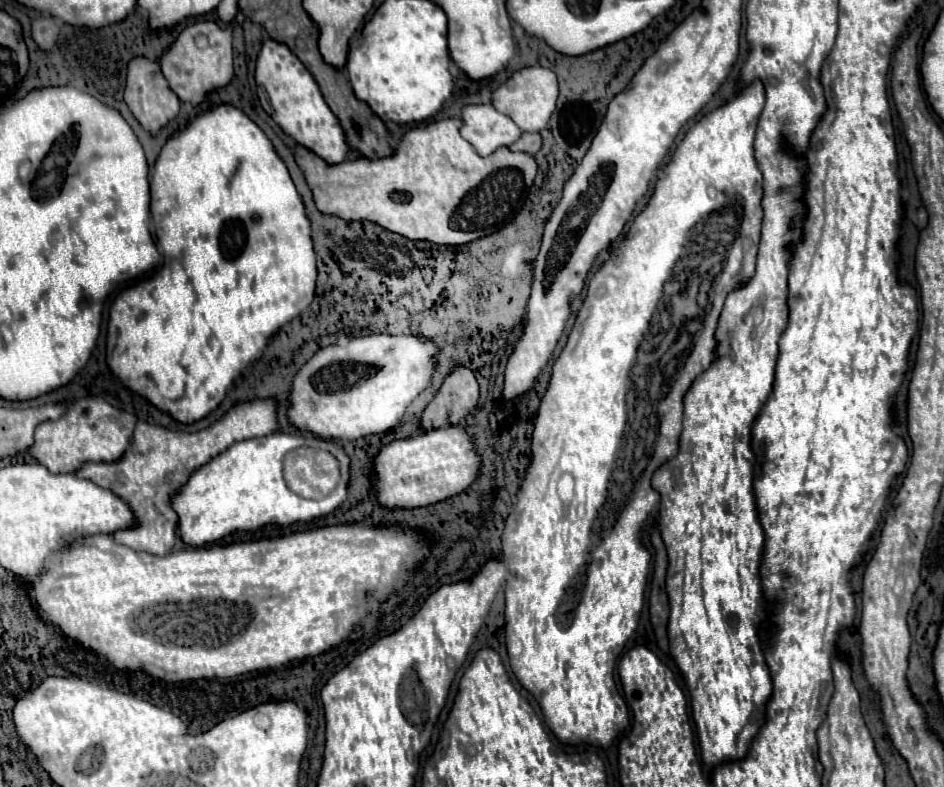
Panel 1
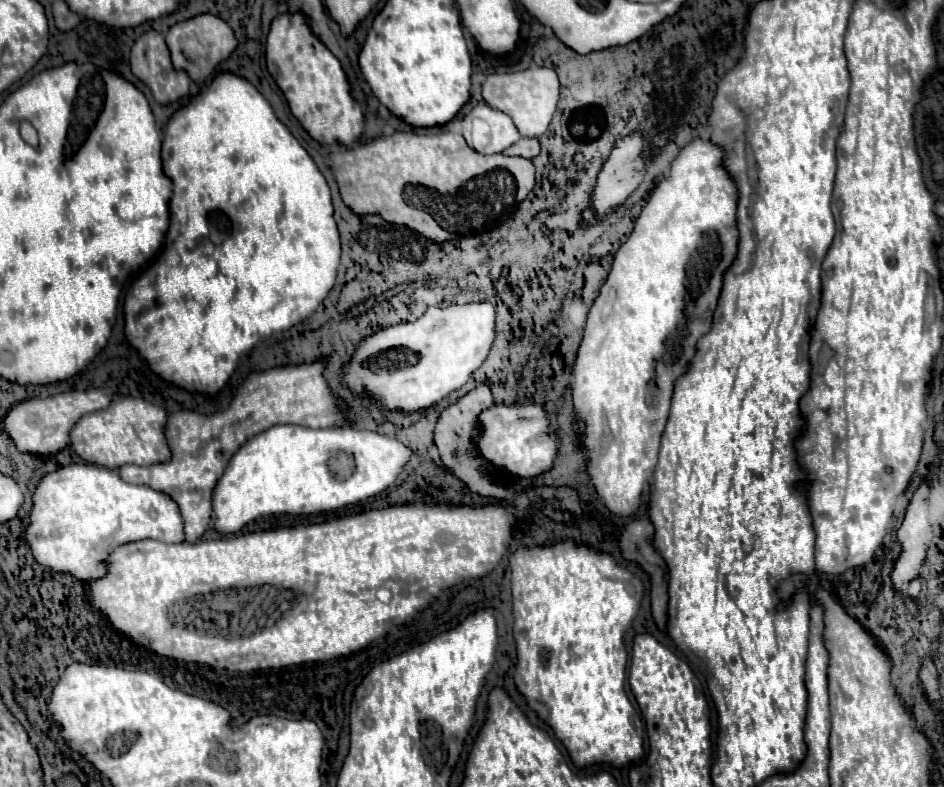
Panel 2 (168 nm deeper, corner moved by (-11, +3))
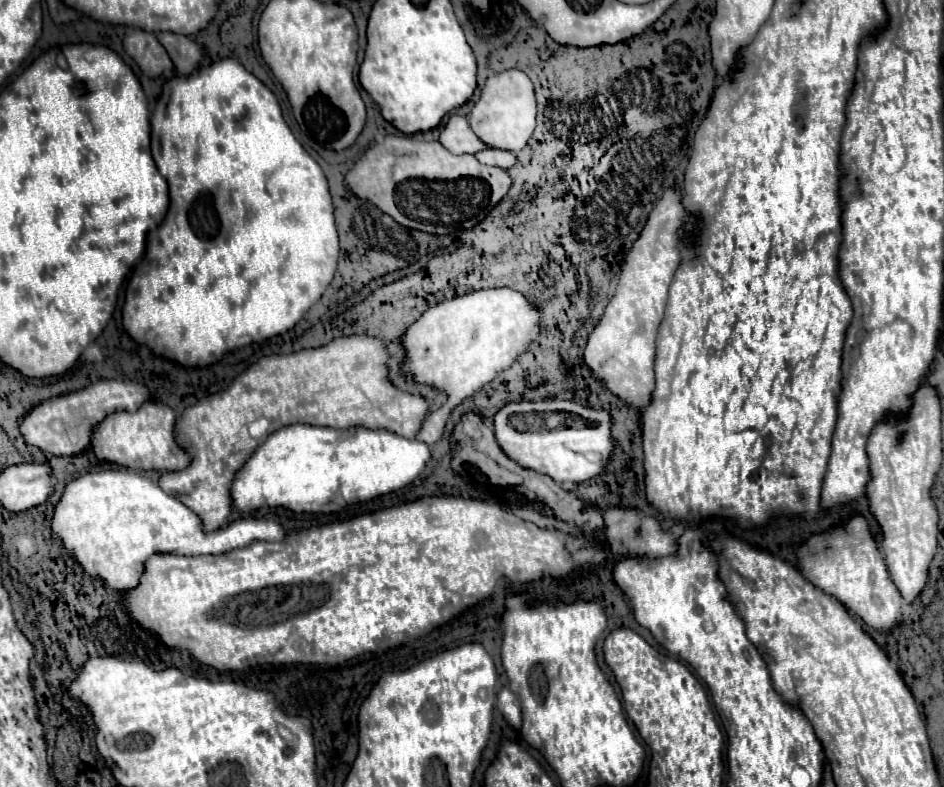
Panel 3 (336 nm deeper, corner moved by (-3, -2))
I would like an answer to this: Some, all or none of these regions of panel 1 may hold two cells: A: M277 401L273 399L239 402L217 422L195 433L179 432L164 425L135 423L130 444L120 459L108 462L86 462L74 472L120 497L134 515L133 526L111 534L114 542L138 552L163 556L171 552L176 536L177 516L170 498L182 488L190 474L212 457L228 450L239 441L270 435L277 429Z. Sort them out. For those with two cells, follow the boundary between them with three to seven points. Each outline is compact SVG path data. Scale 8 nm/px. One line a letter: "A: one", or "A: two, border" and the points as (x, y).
A: one

